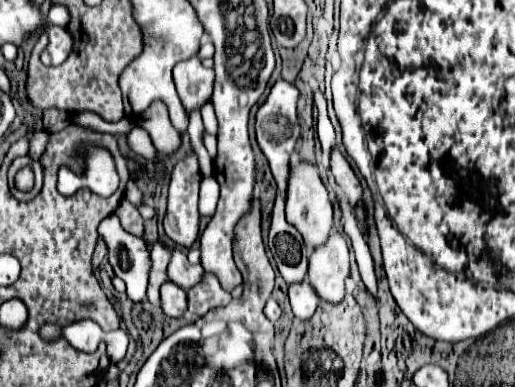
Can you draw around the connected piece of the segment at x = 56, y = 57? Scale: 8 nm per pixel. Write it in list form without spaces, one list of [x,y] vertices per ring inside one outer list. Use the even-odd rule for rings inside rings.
[[[45,28],[45,32],[49,34],[49,44],[41,54],[41,62],[45,66],[61,64],[63,60],[67,60],[67,54],[71,52],[73,40],[65,28]]]

